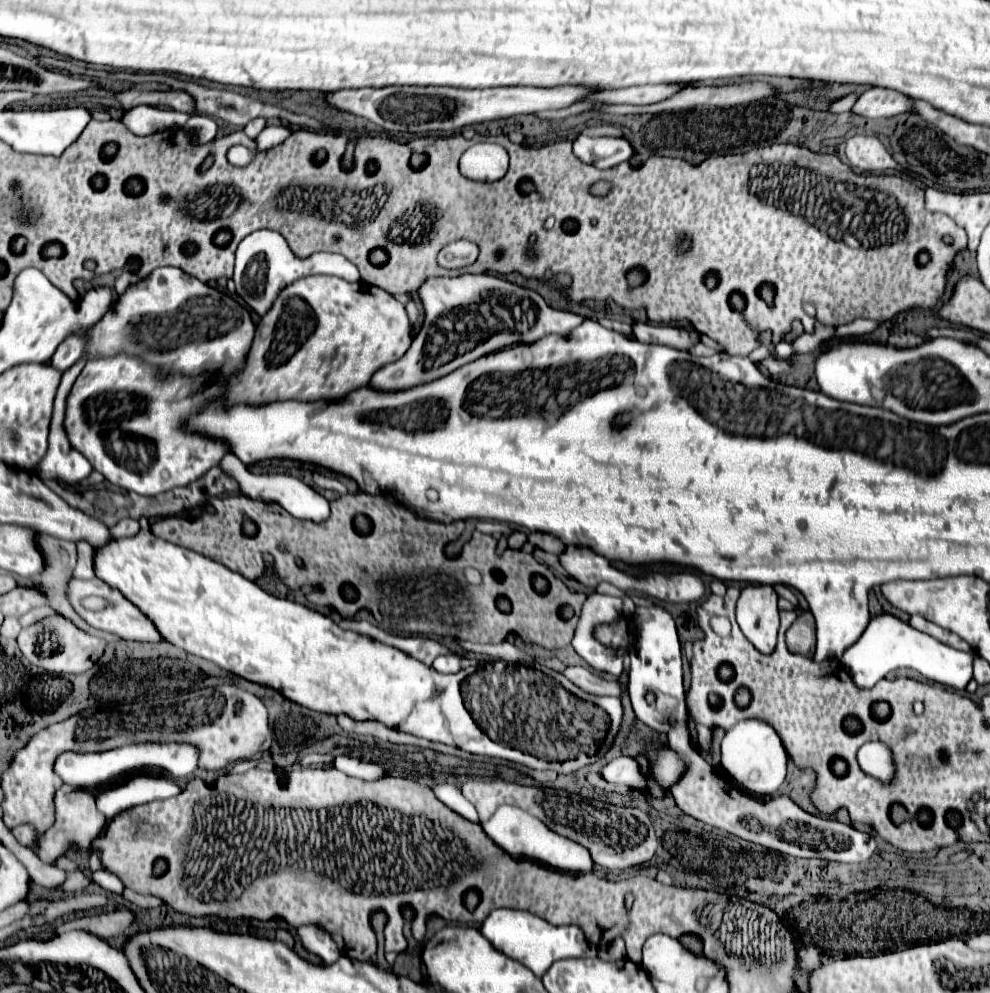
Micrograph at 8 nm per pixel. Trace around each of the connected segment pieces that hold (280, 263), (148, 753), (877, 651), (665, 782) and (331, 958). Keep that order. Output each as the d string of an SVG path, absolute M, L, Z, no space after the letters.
M255 231L247 235L237 247L233 271L235 291L257 315L265 315L271 309L281 289L307 275L335 275L341 279L351 279L353 265L345 257L333 253L315 253L307 259L299 259L291 253L287 241L275 231Z
M139 743L139 745L127 745L119 747L107 753L87 753L87 755L77 755L77 753L63 753L57 763L55 763L55 773L69 785L75 787L85 787L85 789L95 789L101 785L111 785L113 781L125 779L127 775L139 771L139 769L161 769L169 773L173 781L179 781L187 777L193 769L197 769L197 749L193 745L183 745L183 743Z
M877 615L871 619L865 633L859 637L855 645L851 645L841 657L843 669L847 669L849 677L859 689L871 689L879 679L883 679L889 671L899 667L909 667L919 671L923 677L937 681L941 685L953 687L957 691L965 691L967 683L973 677L973 657L969 653L957 651L941 641L909 627L893 615Z
M661 747L661 751L657 753L651 753L653 757L653 767L651 767L651 775L653 779L663 787L663 789L671 789L673 783L679 781L685 765L683 761L679 759L679 755L669 749L669 747Z
M305 925L305 927L299 927L297 933L301 937L303 947L309 953L317 955L325 965L331 965L331 963L335 963L341 957L341 951L337 949L335 941L323 929L319 929L315 925Z

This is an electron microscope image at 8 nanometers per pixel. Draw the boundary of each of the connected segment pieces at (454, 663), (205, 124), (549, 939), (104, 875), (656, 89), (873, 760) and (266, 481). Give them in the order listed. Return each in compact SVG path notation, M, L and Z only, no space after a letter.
M439 655L433 661L433 669L439 673L455 673L461 669L459 665L459 657L451 657L451 655Z
M193 115L187 121L185 129L195 135L193 139L197 143L207 143L207 141L215 139L215 135L217 135L217 123L211 117L207 117L207 115Z
M493 909L481 925L481 935L491 941L491 945L503 955L519 961L527 969L531 969L537 977L551 967L553 961L569 959L569 957L595 957L597 951L585 939L585 933L579 925L549 925L545 919L531 915L527 911L517 909Z
M95 871L93 881L111 893L119 893L119 895L123 893L123 883L109 871Z
M671 83L671 85L641 85L641 87L627 87L627 89L609 89L607 93L595 93L587 97L587 101L601 101L601 103L633 103L633 105L645 105L655 103L671 97L685 85Z
M875 741L875 751L871 751L871 743L865 743L857 751L857 761L859 761L859 767L867 775L875 777L883 785L893 783L893 779L895 779L893 753L891 753L891 749L883 741Z
M229 453L221 461L221 467L229 475L235 475L235 479L241 485L241 493L251 497L251 499L261 499L265 503L273 503L275 501L275 503L279 503L283 509L287 509L297 519L309 519L309 521L321 523L321 521L325 521L329 517L329 501L323 495L319 495L313 487L303 483L301 479L295 479L291 475L255 475L233 453Z

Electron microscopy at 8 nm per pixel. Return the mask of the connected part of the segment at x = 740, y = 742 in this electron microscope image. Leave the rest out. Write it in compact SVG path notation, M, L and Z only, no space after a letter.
M741 719L723 737L721 765L727 775L753 795L769 797L779 791L787 773L787 753L775 729L761 719Z

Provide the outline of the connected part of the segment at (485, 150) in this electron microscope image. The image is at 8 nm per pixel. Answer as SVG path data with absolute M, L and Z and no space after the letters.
M475 143L461 157L461 173L473 181L497 181L507 173L509 155L497 143Z

